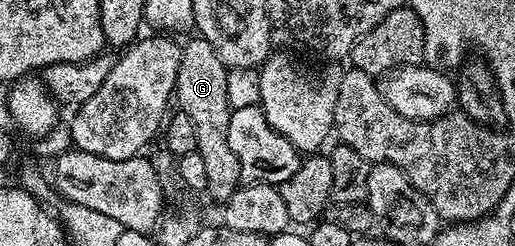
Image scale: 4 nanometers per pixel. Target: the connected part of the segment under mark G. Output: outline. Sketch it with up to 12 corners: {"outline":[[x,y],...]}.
{"outline":[[207,39],[181,50],[175,101],[195,127],[204,192],[223,205],[241,181],[227,143],[230,70]]}

